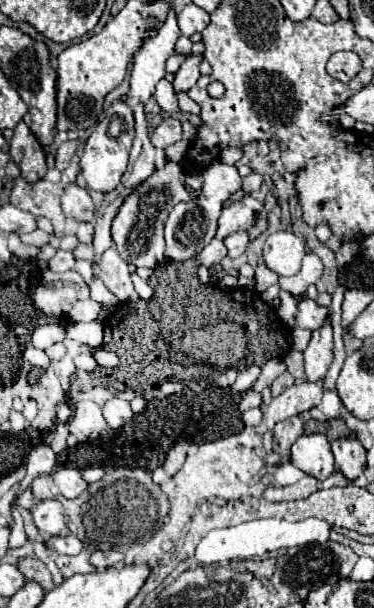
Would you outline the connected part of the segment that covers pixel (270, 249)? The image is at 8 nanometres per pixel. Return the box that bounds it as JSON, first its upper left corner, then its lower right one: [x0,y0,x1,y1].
[263,232,305,276]

